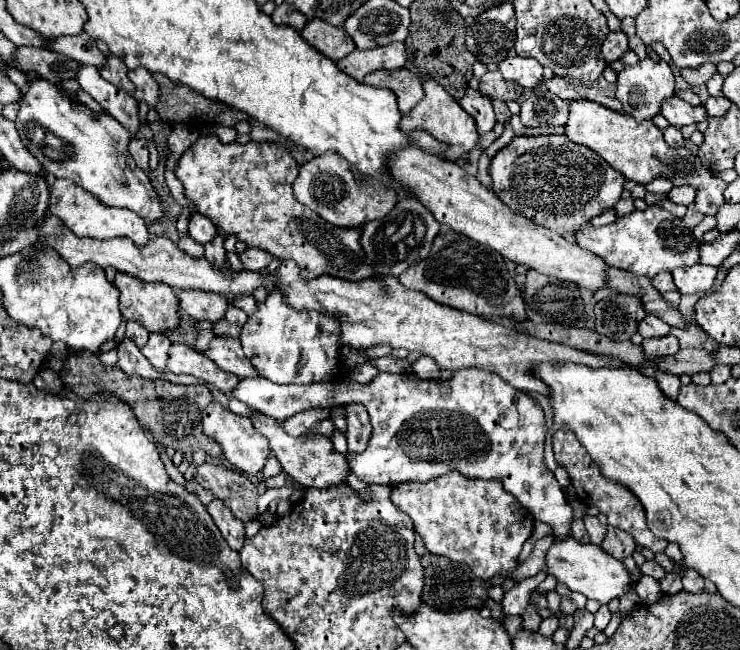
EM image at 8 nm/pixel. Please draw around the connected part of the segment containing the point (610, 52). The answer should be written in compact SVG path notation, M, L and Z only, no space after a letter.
M623 30L609 32L603 40L603 46L601 46L601 54L607 64L613 60L619 60L627 50L629 50L629 44L627 44L627 34Z

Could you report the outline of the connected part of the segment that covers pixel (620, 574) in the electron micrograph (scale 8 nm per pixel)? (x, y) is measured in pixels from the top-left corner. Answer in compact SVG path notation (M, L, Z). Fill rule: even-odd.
M571 534L565 536L565 540L555 540L545 554L545 572L549 576L555 576L559 584L565 584L573 592L581 592L587 598L595 598L601 604L609 604L611 598L619 598L629 586L629 574L621 560L615 560L613 556L605 554L601 546L595 544L581 544Z

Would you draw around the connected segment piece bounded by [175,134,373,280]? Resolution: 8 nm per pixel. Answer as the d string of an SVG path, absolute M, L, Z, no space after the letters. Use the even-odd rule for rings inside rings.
M217 134L199 136L175 168L187 202L191 202L199 214L207 216L219 232L237 236L237 240L247 246L267 250L275 258L295 260L305 280L321 274L345 280L369 278L373 268L363 266L363 250L359 246L361 230L337 228L311 208L299 204L291 190L297 172L295 158L281 144L223 144Z

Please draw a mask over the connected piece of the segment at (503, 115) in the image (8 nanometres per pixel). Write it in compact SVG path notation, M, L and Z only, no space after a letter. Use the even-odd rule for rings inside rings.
M492 100L492 105L494 108L496 120L501 123L510 122L512 117L511 112L509 111L506 102L502 100Z

